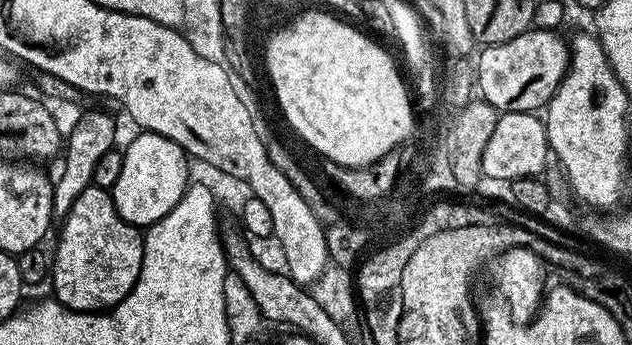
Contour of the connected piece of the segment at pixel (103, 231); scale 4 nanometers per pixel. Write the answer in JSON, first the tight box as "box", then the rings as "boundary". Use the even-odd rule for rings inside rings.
{"box":[50,187,144,312],"boundary":[[[90,187],[82,190],[70,206],[70,214],[63,217],[60,228],[60,241],[56,244],[56,253],[50,256],[50,285],[55,299],[76,312],[102,312],[111,310],[123,302],[126,294],[138,282],[138,274],[142,270],[144,257],[144,237],[141,229],[134,224],[128,224],[116,212],[109,189]]]}

